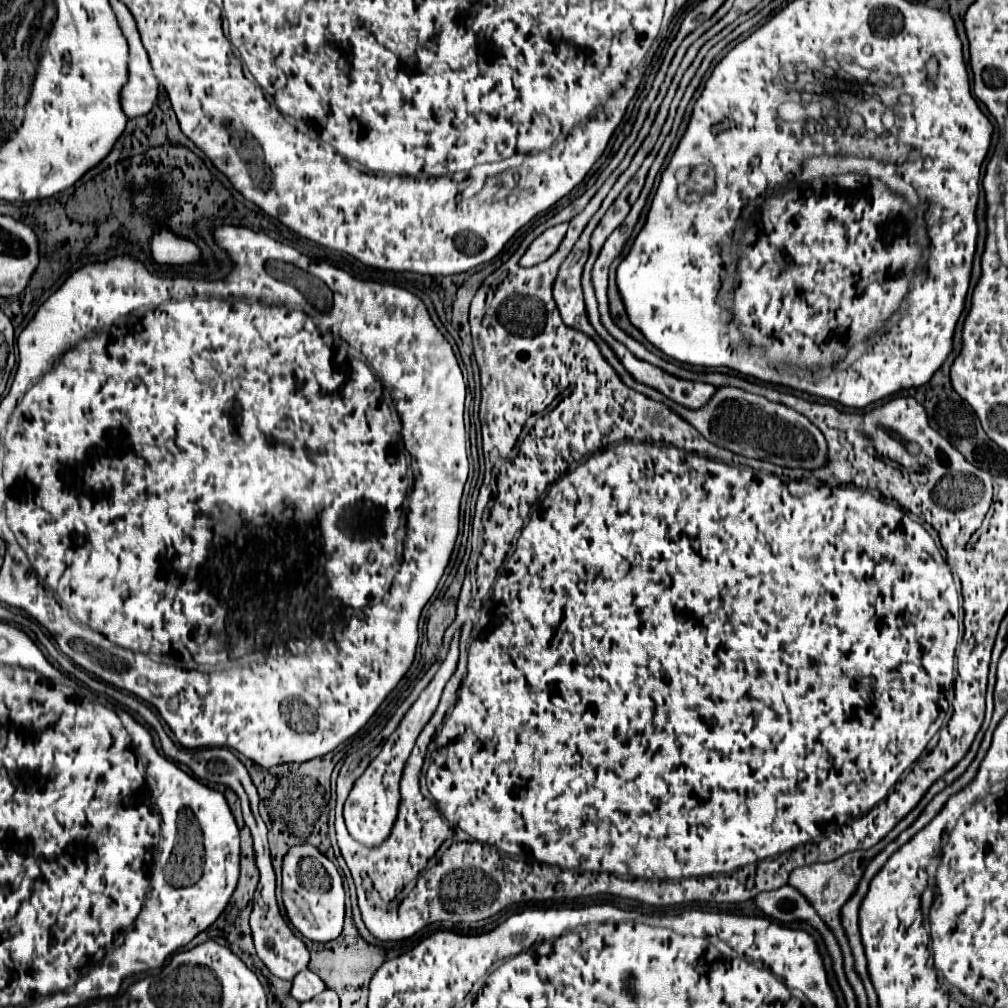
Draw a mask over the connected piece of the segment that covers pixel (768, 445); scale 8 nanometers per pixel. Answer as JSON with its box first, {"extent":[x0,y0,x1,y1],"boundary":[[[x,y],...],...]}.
{"extent":[633,381,827,469],"boundary":[[[639,381],[633,383],[633,389],[639,393],[645,393],[647,397],[653,397],[655,401],[663,401],[667,407],[671,407],[675,413],[679,413],[685,421],[689,421],[707,441],[715,443],[717,447],[725,447],[733,453],[771,461],[781,467],[805,467],[805,469],[819,469],[827,461],[827,445],[821,431],[809,423],[807,417],[797,413],[795,409],[765,399],[763,395],[755,395],[751,391],[723,385],[715,389],[715,395],[709,399],[707,405],[699,409],[687,409],[683,405],[677,405],[675,401],[669,401],[663,393],[657,389],[653,391],[649,385],[643,385]]]}

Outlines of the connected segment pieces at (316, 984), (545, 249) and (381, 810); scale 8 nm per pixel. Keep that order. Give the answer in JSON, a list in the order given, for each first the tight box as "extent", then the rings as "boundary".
[{"extent":[291,969,325,1003],"boundary":[[[303,969],[301,973],[295,975],[293,979],[293,989],[291,989],[291,995],[303,1003],[303,1001],[309,1001],[313,999],[317,993],[321,993],[325,989],[325,983],[317,977],[317,973],[309,971],[309,969]]]},{"extent":[519,223,569,267],"boundary":[[[559,223],[559,225],[551,227],[551,229],[547,229],[545,233],[541,233],[541,235],[529,245],[529,249],[527,249],[527,253],[521,257],[519,265],[523,265],[523,267],[533,267],[533,265],[537,265],[537,263],[549,259],[551,253],[553,253],[553,251],[559,247],[559,243],[563,241],[567,229],[569,229],[569,223]]]},{"extent":[343,633,459,847],"boundary":[[[455,633],[455,639],[451,643],[451,649],[447,653],[447,659],[441,663],[439,671],[435,673],[433,681],[425,687],[425,691],[419,695],[419,699],[411,705],[411,709],[405,713],[401,719],[399,727],[393,731],[393,735],[385,741],[381,753],[371,761],[371,765],[365,769],[365,773],[357,779],[355,787],[351,789],[351,795],[345,803],[343,815],[345,815],[345,825],[355,841],[359,841],[365,847],[377,847],[381,841],[389,835],[389,829],[393,827],[393,821],[397,817],[397,801],[399,801],[399,779],[401,779],[401,769],[415,745],[415,739],[419,737],[421,729],[425,723],[431,719],[433,711],[437,709],[437,703],[441,699],[443,687],[453,675],[457,667],[457,657],[459,657],[459,633]]]}]

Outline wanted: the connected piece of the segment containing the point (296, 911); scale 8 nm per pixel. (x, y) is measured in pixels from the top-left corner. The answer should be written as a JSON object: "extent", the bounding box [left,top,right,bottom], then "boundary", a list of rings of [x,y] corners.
{"extent":[283,845,345,943],"boundary":[[[295,845],[283,859],[283,905],[293,927],[315,943],[335,941],[343,931],[345,891],[335,865],[311,845]]]}

